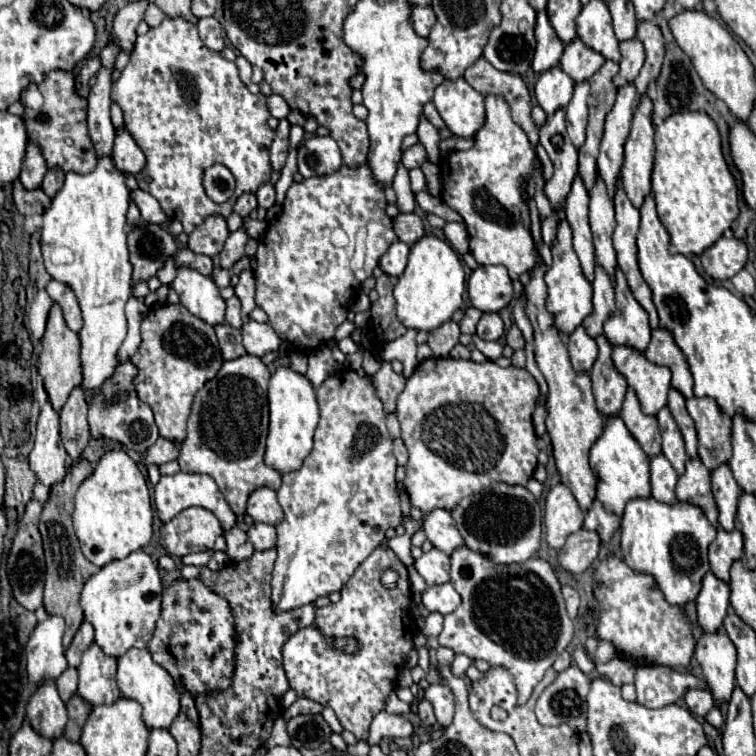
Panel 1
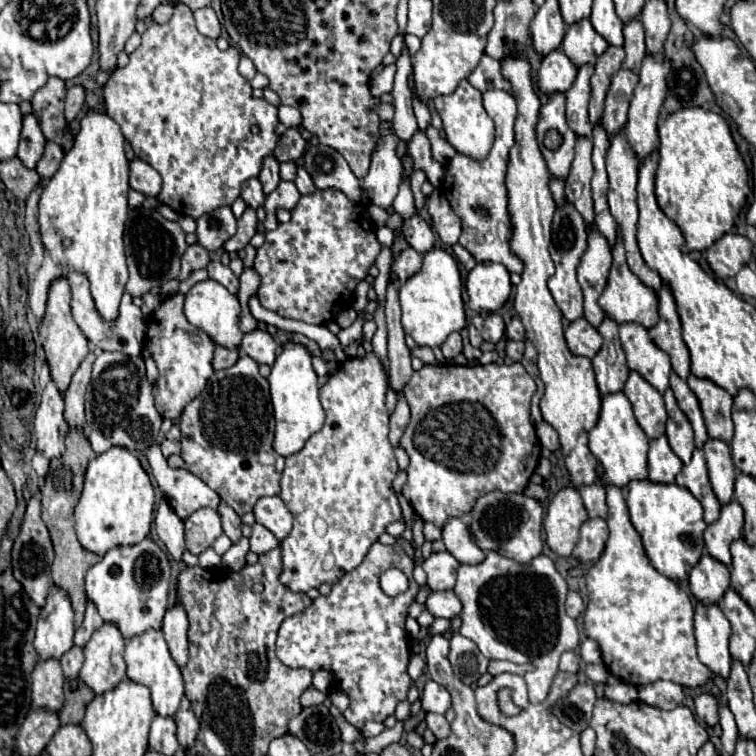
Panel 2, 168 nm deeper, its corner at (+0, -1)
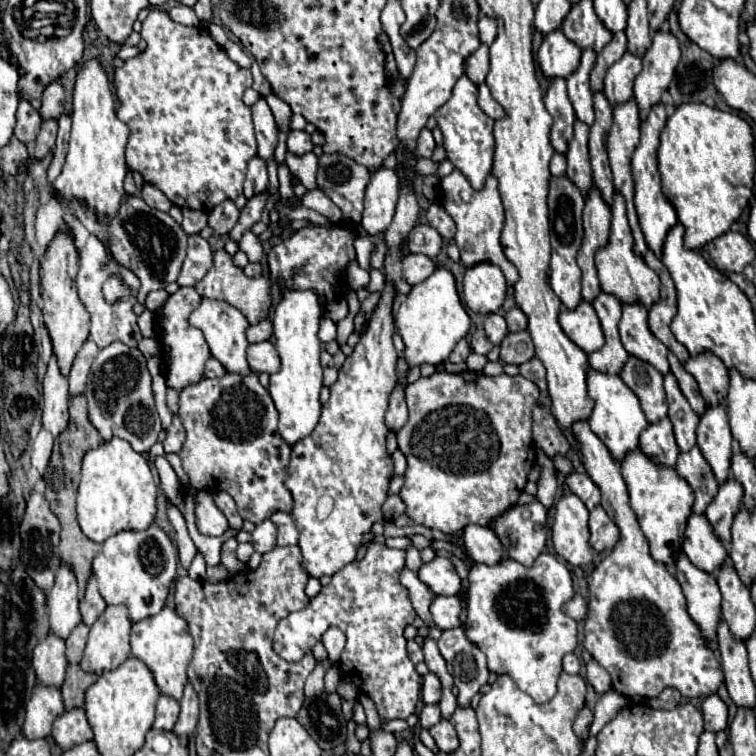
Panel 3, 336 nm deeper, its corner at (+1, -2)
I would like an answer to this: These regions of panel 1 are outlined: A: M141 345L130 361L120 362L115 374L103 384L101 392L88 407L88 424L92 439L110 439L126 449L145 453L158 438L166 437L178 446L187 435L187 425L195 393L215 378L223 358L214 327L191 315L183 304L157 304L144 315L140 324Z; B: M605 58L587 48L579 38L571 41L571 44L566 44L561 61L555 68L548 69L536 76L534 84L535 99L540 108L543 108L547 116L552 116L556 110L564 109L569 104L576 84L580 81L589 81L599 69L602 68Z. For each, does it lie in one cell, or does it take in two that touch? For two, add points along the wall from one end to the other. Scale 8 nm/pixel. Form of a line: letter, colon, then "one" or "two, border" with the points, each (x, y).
A: two, border (130, 360), (136, 368), (136, 373), (132, 377), (134, 391), (152, 411), (160, 436)
B: two, border (558, 64), (566, 74), (575, 84)

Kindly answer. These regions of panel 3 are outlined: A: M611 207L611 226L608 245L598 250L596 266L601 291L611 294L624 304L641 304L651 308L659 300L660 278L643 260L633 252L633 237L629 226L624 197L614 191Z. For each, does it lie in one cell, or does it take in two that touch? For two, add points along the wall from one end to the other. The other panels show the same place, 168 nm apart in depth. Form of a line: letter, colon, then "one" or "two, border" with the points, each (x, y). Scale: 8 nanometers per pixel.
A: one

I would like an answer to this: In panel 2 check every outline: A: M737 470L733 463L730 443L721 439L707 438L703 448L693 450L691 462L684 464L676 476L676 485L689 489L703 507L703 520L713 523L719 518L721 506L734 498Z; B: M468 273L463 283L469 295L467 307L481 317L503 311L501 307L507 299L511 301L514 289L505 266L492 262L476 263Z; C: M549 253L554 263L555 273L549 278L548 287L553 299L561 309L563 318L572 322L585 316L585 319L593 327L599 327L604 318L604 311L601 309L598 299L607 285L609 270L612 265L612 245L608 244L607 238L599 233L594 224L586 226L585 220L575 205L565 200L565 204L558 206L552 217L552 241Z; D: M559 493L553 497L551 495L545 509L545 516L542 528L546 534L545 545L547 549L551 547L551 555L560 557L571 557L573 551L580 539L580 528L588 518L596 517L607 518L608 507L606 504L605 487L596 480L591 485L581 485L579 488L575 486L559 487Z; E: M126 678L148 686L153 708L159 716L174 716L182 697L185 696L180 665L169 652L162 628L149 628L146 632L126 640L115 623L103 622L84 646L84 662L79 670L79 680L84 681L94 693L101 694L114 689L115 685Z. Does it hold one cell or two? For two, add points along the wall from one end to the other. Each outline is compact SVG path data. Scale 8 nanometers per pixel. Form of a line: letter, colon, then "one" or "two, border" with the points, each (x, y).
A: two, border (702, 448), (712, 491), (722, 505)
B: one
C: two, border (588, 226), (587, 246), (579, 258), (575, 271), (583, 296), (584, 315)
D: two, border (578, 488), (580, 499), (588, 517)
E: two, border (126, 640), (123, 652), (126, 677)

